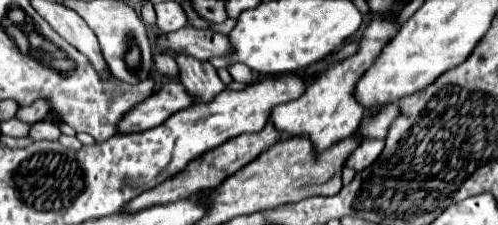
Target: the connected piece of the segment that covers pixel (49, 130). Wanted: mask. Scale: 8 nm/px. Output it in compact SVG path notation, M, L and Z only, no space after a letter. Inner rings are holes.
M43 120L43 122L37 122L33 128L31 128L31 134L29 134L35 142L39 140L51 140L51 142L57 142L59 136L61 136L61 130L51 122L51 120Z

